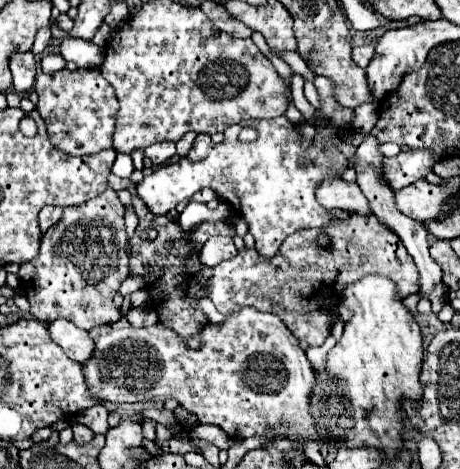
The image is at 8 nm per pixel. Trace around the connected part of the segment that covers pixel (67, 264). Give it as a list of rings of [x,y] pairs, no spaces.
[[[106,188],[100,196],[88,200],[82,206],[68,206],[64,208],[62,218],[46,230],[40,240],[40,254],[20,264],[18,272],[22,280],[22,288],[30,302],[30,314],[40,322],[54,322],[58,318],[66,318],[74,322],[78,328],[90,330],[92,326],[116,322],[116,308],[114,308],[114,294],[118,292],[120,284],[128,276],[128,244],[124,234],[124,204],[118,200],[116,190]]]

